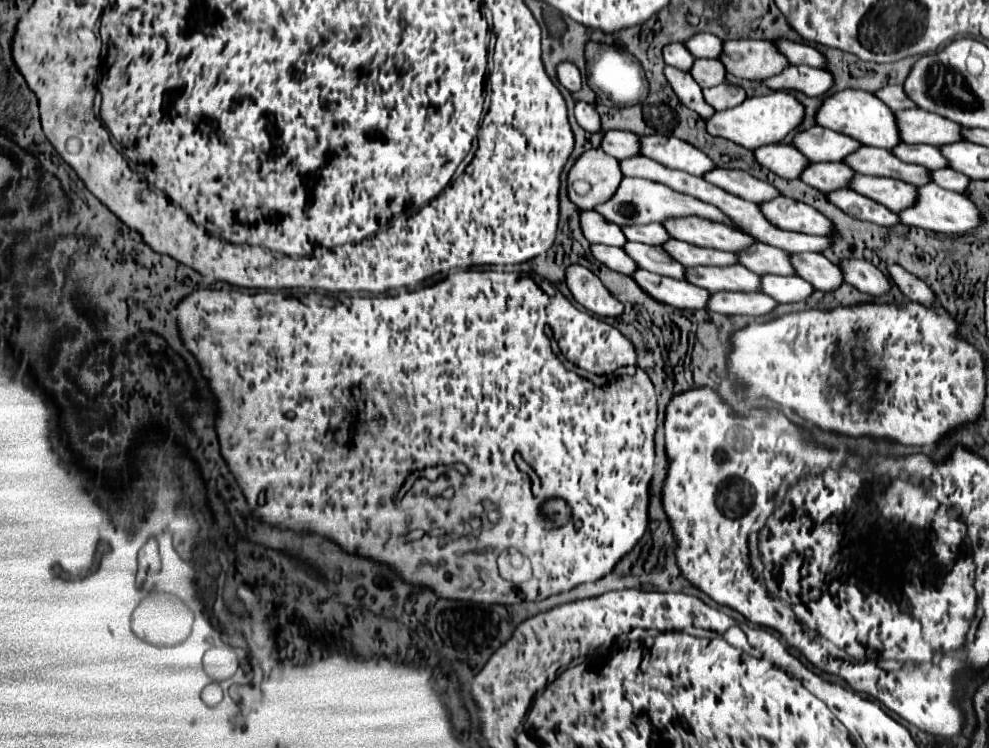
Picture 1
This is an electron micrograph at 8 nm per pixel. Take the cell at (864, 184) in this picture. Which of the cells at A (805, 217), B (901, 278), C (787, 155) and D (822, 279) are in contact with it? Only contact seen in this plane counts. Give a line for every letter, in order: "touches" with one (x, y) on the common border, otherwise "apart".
A: apart
B: apart
C: apart
D: apart

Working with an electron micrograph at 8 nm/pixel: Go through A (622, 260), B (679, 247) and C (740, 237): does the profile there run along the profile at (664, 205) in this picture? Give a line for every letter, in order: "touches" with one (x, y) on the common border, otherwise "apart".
A: apart
B: apart
C: touches (705, 220)

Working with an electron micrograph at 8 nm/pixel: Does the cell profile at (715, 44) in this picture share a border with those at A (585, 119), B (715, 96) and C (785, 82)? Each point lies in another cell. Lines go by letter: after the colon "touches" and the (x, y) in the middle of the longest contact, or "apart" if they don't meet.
A: apart
B: apart
C: apart

